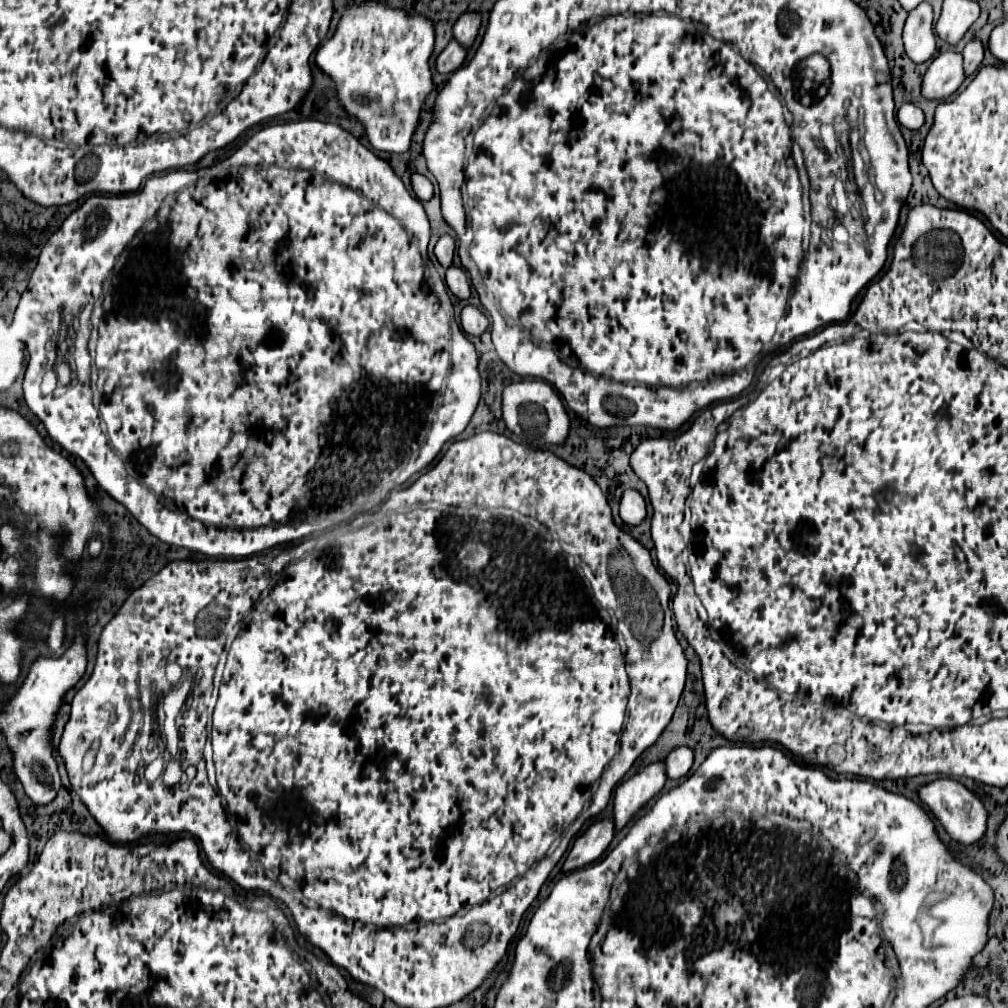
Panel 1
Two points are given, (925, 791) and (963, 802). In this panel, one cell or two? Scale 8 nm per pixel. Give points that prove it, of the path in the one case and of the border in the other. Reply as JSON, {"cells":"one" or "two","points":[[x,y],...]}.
{"cells":"one","points":[[948,794]]}

